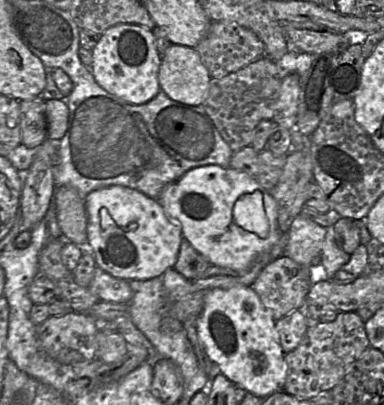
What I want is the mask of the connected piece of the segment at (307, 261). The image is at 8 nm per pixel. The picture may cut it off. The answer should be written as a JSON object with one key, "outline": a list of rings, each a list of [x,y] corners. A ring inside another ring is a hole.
{"outline":[[[301,214],[293,220],[286,235],[286,249],[283,255],[308,267],[309,270],[312,265],[319,263],[317,261],[319,255],[320,263],[325,268],[325,279],[327,280],[331,280],[334,274],[349,261],[351,256],[337,245],[334,240],[333,229],[325,228]]]}

